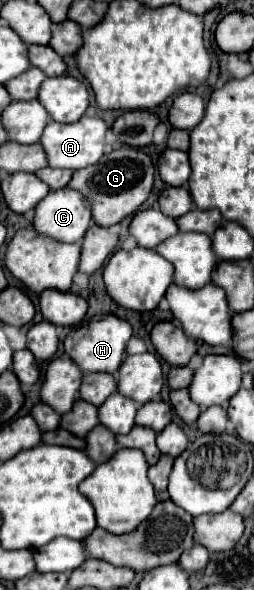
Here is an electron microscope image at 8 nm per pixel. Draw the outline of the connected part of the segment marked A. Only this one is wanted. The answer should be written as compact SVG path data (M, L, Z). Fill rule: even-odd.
M82 116L74 124L60 124L60 122L50 122L44 128L44 134L40 138L46 154L48 154L48 166L52 168L70 168L70 170L80 170L86 166L96 164L100 156L104 156L104 146L106 146L106 132L108 126L102 118L90 118Z

